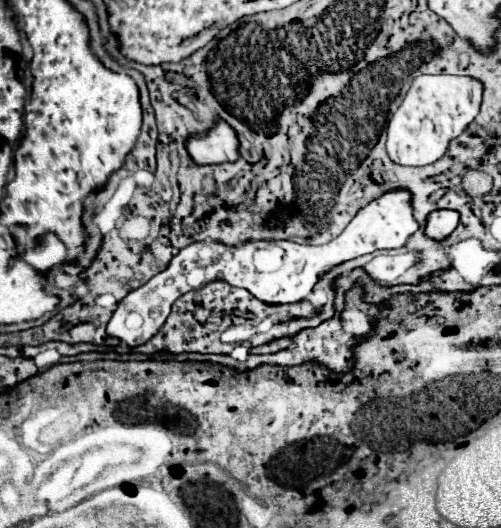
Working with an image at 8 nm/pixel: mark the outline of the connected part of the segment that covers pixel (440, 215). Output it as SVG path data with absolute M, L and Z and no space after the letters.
M447 208L445 210L433 210L427 216L427 224L425 224L423 232L427 238L441 242L453 234L457 224L459 224L459 212L457 210L447 210Z

